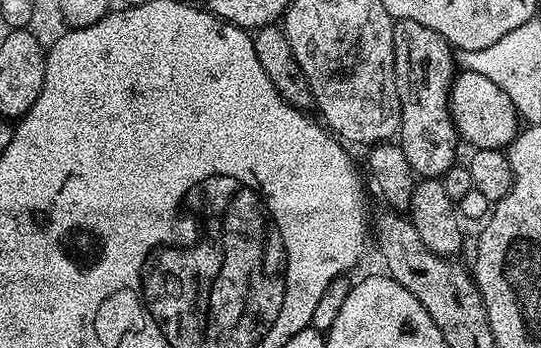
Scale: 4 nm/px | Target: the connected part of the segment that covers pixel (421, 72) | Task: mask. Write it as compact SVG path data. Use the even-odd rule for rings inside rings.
M397 20L393 23L393 63L401 105L399 145L415 175L440 178L458 161L459 135L449 110L449 89L455 77L454 51L439 32L423 24Z

